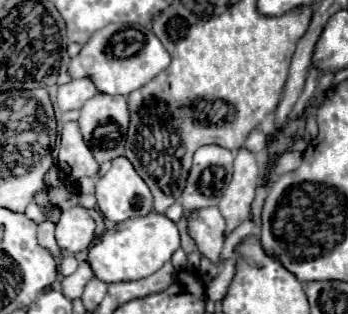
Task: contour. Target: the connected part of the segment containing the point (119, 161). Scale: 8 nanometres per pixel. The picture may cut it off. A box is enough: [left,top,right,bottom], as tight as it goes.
[95,157,153,223]

